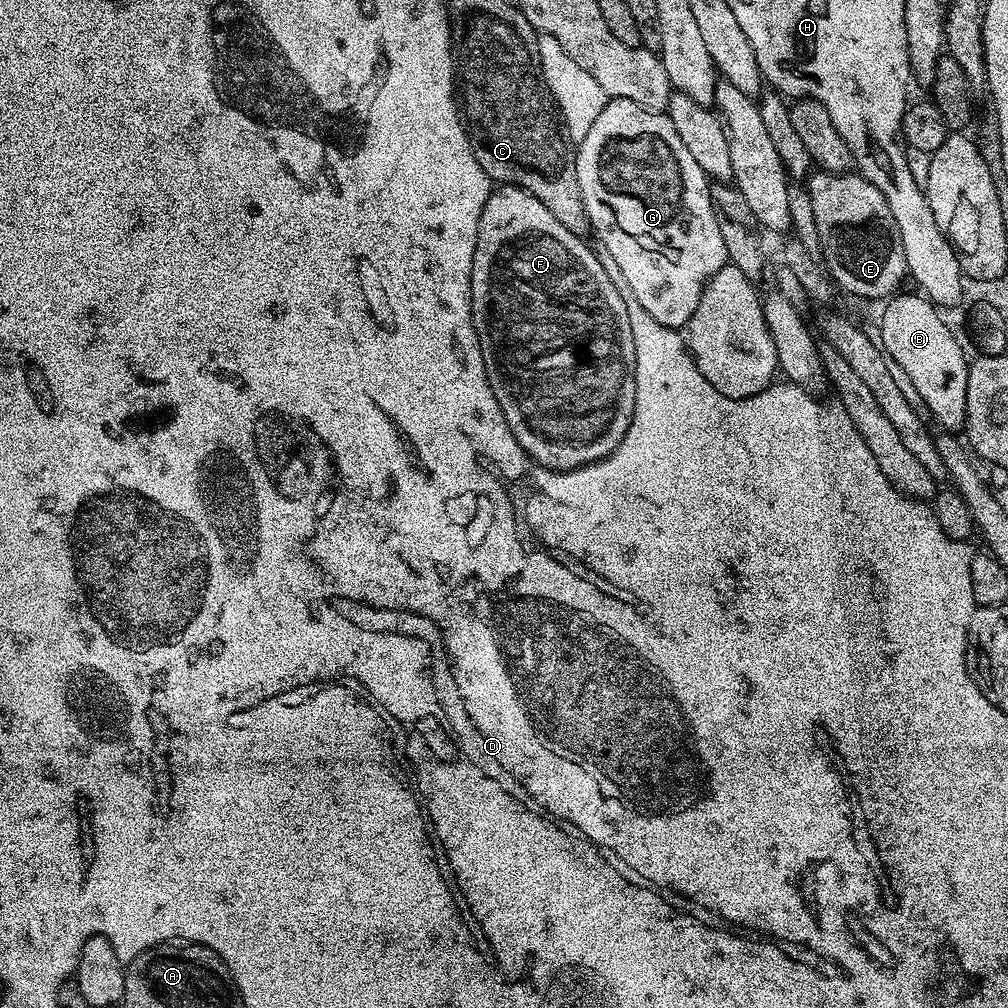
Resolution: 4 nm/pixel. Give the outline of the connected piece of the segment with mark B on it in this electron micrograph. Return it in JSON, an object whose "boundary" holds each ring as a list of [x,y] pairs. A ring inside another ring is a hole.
{"boundary":[[[896,294],[887,301],[884,313],[880,316],[880,336],[878,343],[889,361],[902,373],[903,379],[912,383],[914,391],[920,395],[928,412],[941,424],[941,429],[956,434],[963,429],[966,418],[966,378],[968,377],[969,357],[964,357],[964,348],[956,341],[956,336],[944,325],[937,305],[920,294]]]}

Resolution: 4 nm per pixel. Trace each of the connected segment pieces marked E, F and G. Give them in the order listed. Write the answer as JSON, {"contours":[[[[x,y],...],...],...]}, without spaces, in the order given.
{"contours":[[[[852,170],[813,171],[806,187],[814,206],[822,264],[829,277],[852,296],[865,296],[868,300],[891,297],[901,287],[908,267],[894,214],[890,214],[882,190]]],[[[513,184],[496,186],[486,198],[486,206],[478,222],[478,242],[472,267],[472,321],[476,327],[476,337],[480,339],[480,353],[484,355],[484,373],[488,376],[488,384],[494,390],[494,398],[498,398],[498,406],[502,406],[502,414],[514,438],[518,438],[529,458],[547,468],[555,468],[558,472],[580,468],[610,455],[622,442],[634,414],[636,359],[634,334],[630,334],[634,316],[628,313],[629,301],[621,285],[612,280],[606,270],[602,270],[602,262],[598,262],[595,251],[591,247],[587,248],[584,242],[581,237],[566,230],[566,226],[562,226],[562,222],[558,222],[558,218],[554,218],[554,214],[550,214],[550,210],[546,210],[538,198],[534,198],[534,194],[516,188]]],[[[626,98],[609,99],[602,114],[586,128],[586,138],[578,141],[574,155],[591,231],[596,231],[595,239],[618,262],[620,280],[626,288],[628,283],[631,299],[640,303],[649,319],[662,322],[667,328],[683,329],[698,308],[705,284],[728,263],[726,242],[722,242],[710,202],[710,177],[694,162],[690,150],[678,138],[674,122],[665,113],[647,112],[638,102]]]]}

